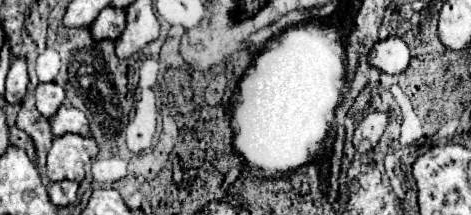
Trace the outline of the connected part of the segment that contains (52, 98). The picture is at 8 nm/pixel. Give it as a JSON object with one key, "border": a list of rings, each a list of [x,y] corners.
{"border":[[[39,84],[35,90],[35,98],[37,98],[37,110],[45,116],[45,118],[53,118],[55,112],[59,110],[59,106],[65,100],[65,90],[59,84]]]}

